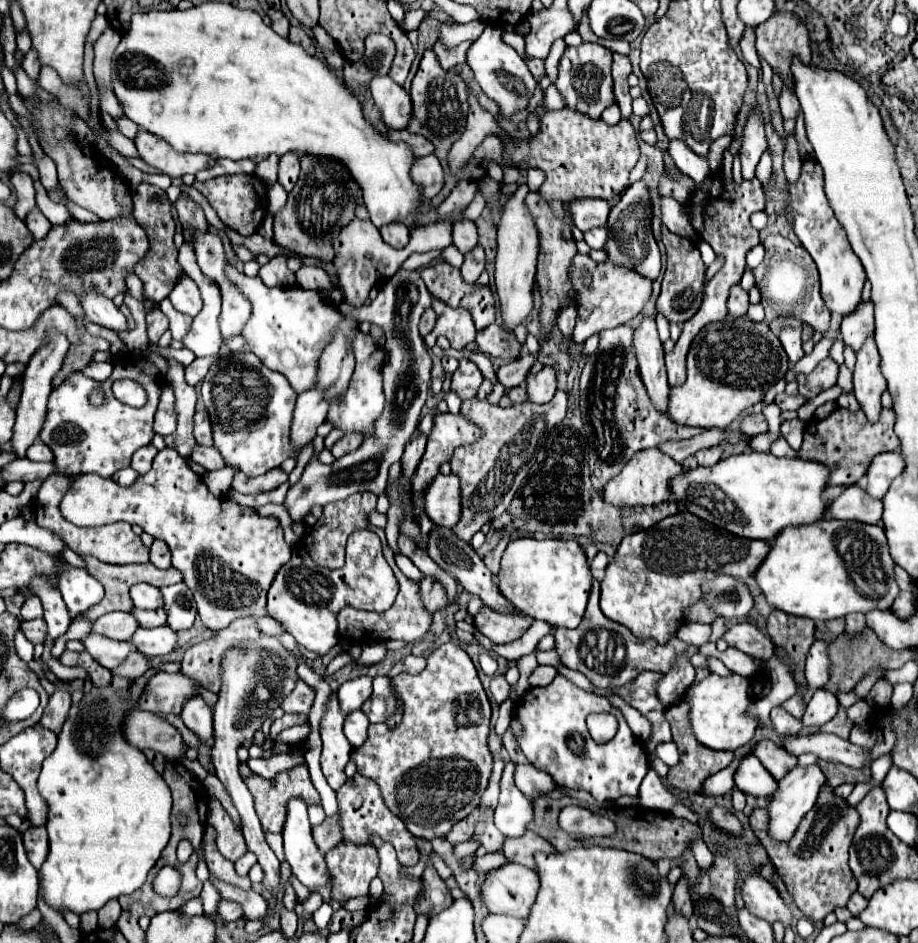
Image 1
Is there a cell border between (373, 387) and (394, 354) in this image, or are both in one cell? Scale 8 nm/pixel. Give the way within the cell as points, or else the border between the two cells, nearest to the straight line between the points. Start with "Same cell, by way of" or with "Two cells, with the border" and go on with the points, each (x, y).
Two cells, with the border (363, 435), (372, 434), (372, 424), (383, 413), (385, 406), (382, 376), (384, 350)

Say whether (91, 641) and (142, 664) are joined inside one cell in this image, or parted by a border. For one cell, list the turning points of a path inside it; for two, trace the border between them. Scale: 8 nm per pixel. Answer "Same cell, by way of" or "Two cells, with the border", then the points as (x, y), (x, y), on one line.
Two cells, with the border (111, 670), (121, 665), (121, 663), (123, 663), (123, 661), (125, 661), (125, 659), (128, 657), (128, 654), (132, 654), (134, 652)

